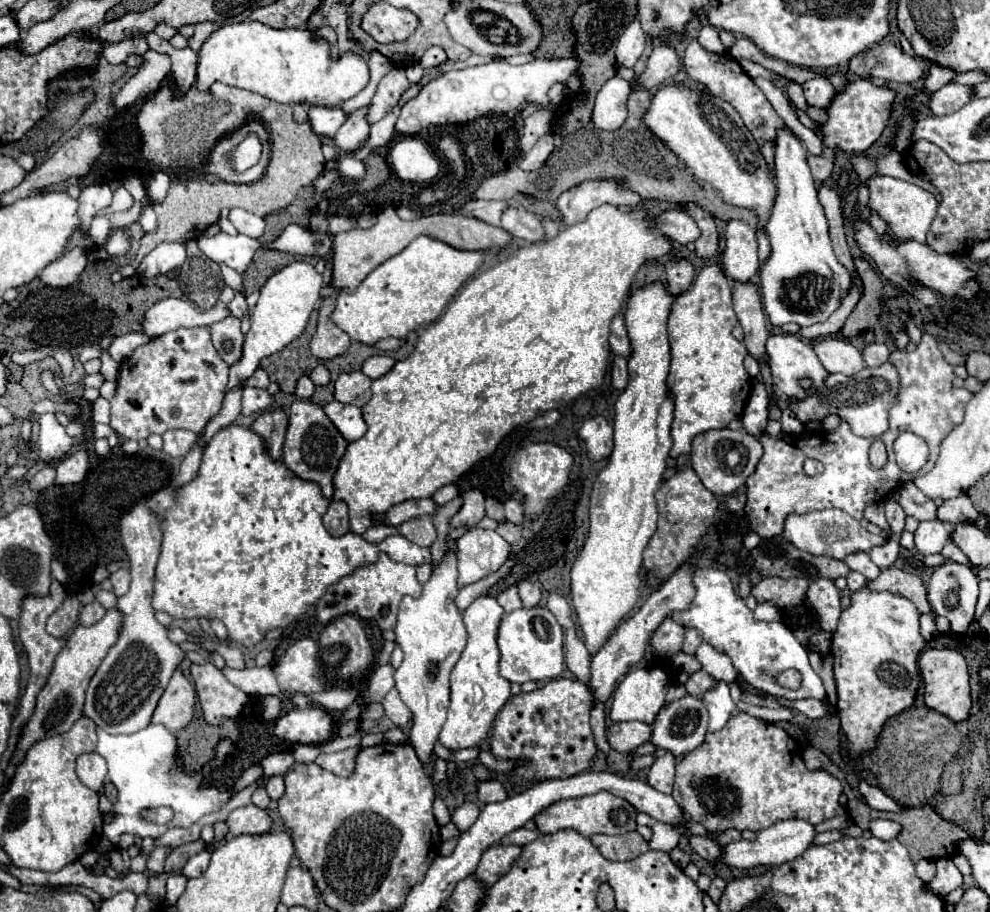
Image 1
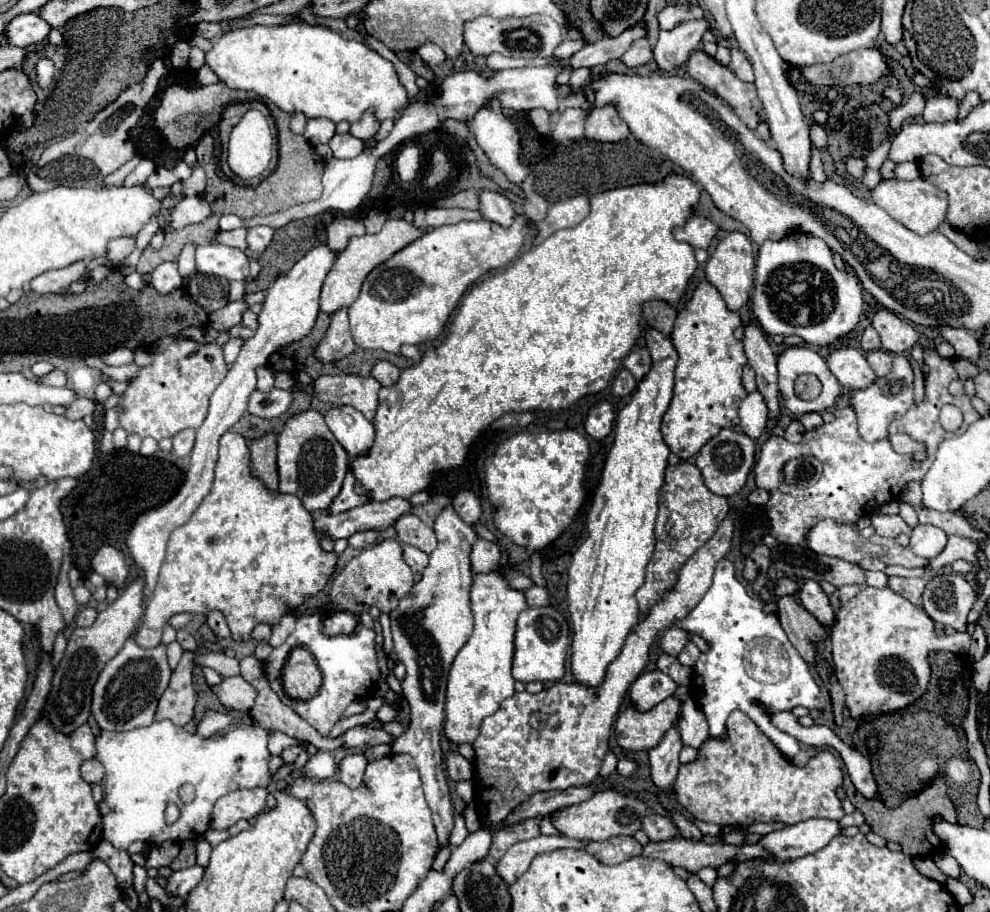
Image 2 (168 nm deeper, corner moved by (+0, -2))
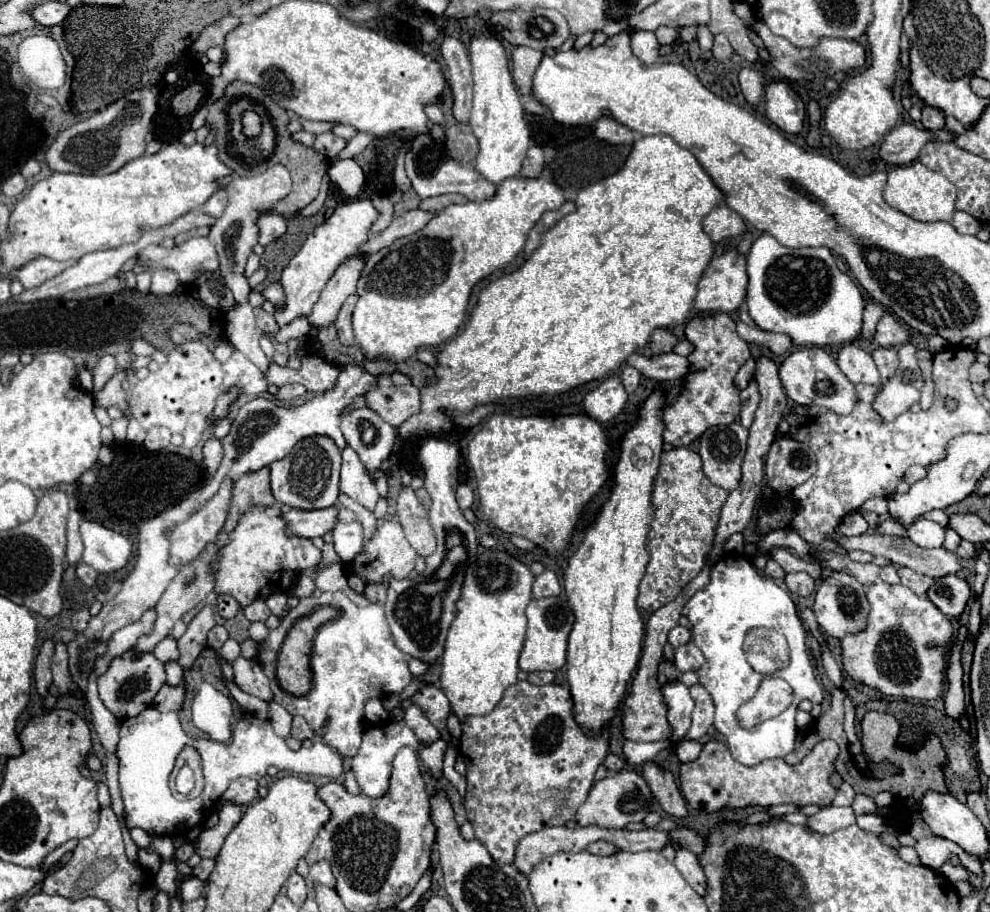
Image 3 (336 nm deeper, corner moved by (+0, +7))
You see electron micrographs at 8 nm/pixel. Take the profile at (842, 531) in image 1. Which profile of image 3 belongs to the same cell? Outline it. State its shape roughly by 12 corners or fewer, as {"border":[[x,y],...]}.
{"border":[[831,534],[845,550],[885,556],[895,566],[941,578],[961,560],[941,548],[919,548],[907,536]]}

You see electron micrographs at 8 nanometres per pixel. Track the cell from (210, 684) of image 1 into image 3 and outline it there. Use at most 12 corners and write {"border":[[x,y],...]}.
{"border":[[237,658],[235,684],[265,702],[273,700],[259,662]]}

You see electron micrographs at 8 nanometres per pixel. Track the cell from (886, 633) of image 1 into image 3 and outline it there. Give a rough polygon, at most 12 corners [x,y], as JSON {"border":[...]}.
{"border":[[907,586],[867,588],[847,674],[889,696],[945,692],[951,620]]}

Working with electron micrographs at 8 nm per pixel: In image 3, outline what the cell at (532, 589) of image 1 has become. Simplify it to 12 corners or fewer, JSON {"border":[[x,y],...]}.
{"border":[[553,570],[535,578],[533,598],[559,596],[561,584]]}

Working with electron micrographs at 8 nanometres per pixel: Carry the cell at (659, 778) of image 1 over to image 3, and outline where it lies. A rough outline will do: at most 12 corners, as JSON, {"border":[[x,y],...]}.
{"border":[[679,680],[661,686],[671,740],[691,726],[693,698]]}

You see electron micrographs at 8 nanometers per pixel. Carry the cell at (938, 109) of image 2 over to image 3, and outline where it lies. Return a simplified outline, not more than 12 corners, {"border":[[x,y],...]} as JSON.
{"border":[[931,106],[923,108],[925,130],[941,130],[945,116]]}

